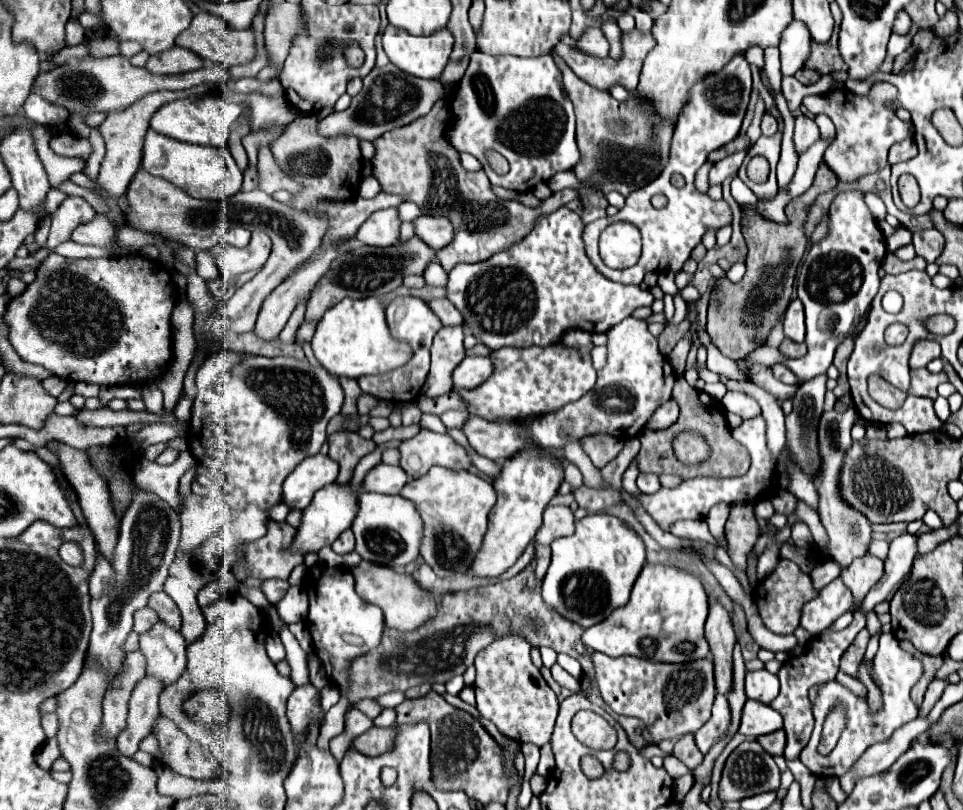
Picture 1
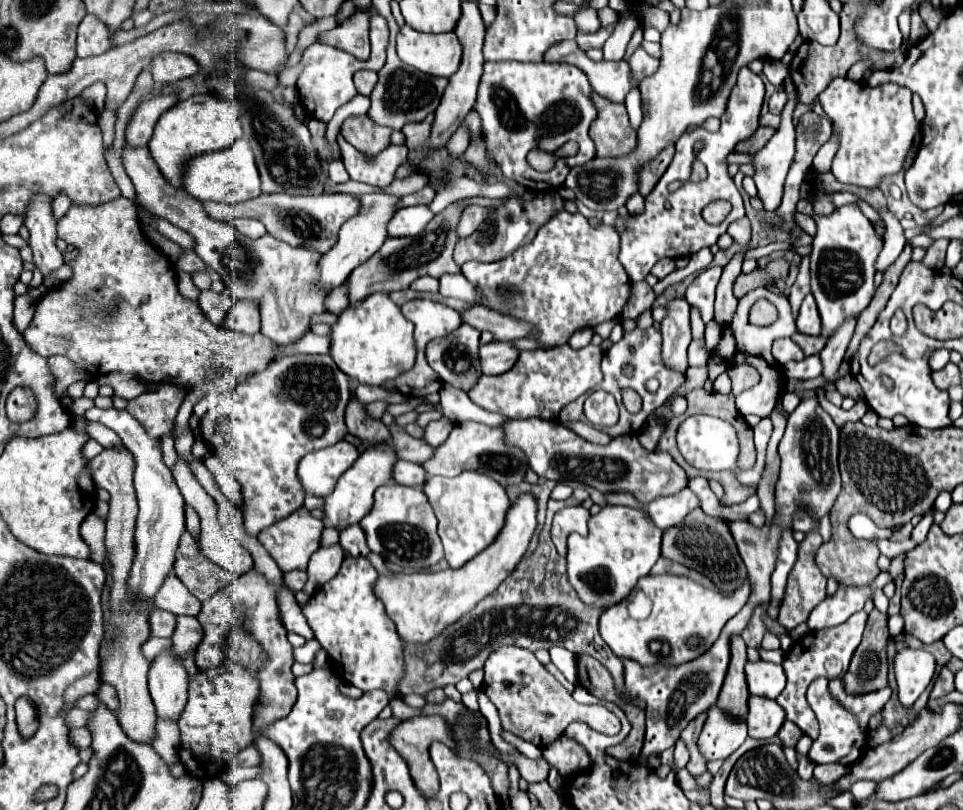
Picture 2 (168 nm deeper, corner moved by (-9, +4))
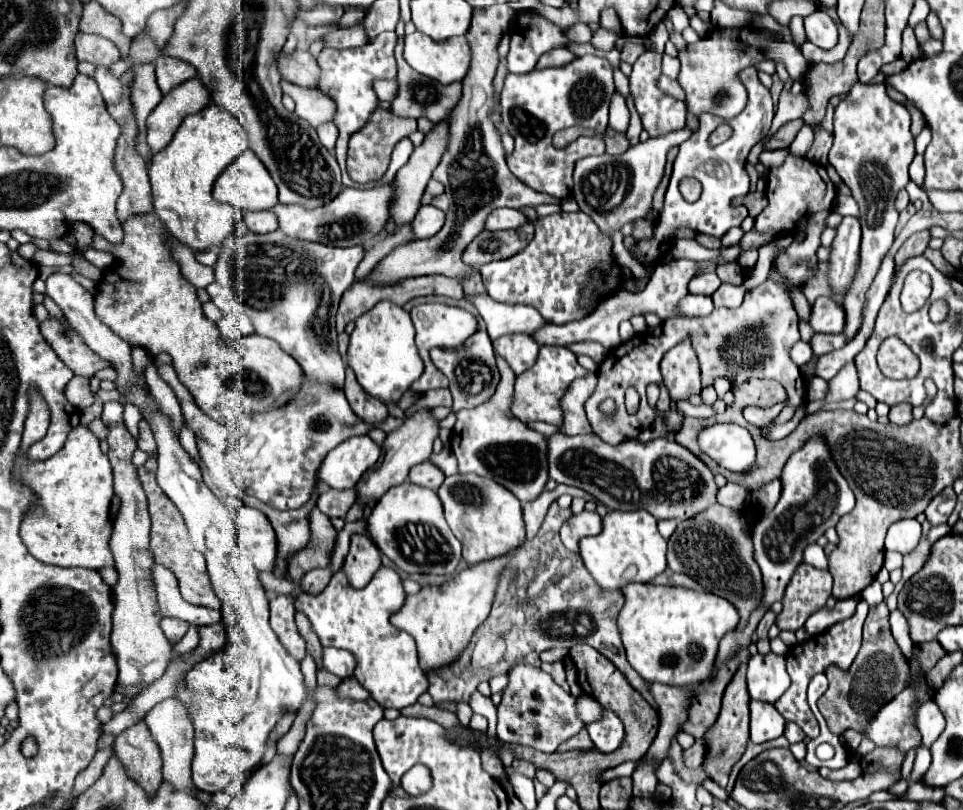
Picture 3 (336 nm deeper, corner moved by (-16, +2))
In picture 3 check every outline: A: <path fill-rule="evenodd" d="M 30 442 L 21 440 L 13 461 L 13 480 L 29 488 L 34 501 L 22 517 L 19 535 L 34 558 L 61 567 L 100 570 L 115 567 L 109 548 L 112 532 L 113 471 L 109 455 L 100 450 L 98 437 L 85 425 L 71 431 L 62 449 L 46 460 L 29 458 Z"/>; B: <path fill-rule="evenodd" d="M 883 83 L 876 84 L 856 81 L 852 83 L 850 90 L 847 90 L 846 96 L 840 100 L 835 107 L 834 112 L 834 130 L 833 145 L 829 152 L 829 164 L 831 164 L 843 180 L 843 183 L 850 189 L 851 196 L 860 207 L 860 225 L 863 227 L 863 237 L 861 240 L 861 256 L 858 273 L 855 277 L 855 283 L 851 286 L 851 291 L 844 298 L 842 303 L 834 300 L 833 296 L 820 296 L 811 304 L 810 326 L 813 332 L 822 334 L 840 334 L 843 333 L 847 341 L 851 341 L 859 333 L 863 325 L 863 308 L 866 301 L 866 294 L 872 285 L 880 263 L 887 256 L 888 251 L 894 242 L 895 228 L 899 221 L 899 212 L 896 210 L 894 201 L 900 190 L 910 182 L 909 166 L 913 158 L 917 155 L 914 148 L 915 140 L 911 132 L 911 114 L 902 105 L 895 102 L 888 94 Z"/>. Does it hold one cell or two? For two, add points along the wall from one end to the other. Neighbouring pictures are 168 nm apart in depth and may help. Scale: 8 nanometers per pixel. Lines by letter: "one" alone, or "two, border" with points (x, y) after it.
A: one
B: two, border (842, 303), (841, 306), (844, 312), (843, 332)

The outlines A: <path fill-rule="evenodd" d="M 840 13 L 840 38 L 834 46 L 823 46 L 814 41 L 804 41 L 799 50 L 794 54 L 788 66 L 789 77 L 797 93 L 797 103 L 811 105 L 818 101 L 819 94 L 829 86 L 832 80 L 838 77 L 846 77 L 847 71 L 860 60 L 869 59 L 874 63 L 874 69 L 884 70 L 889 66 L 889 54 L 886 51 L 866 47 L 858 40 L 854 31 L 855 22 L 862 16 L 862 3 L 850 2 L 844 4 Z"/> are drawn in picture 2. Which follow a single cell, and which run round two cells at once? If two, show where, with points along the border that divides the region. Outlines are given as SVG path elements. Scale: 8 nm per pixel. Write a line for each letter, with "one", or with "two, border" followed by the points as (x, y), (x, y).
A: one

